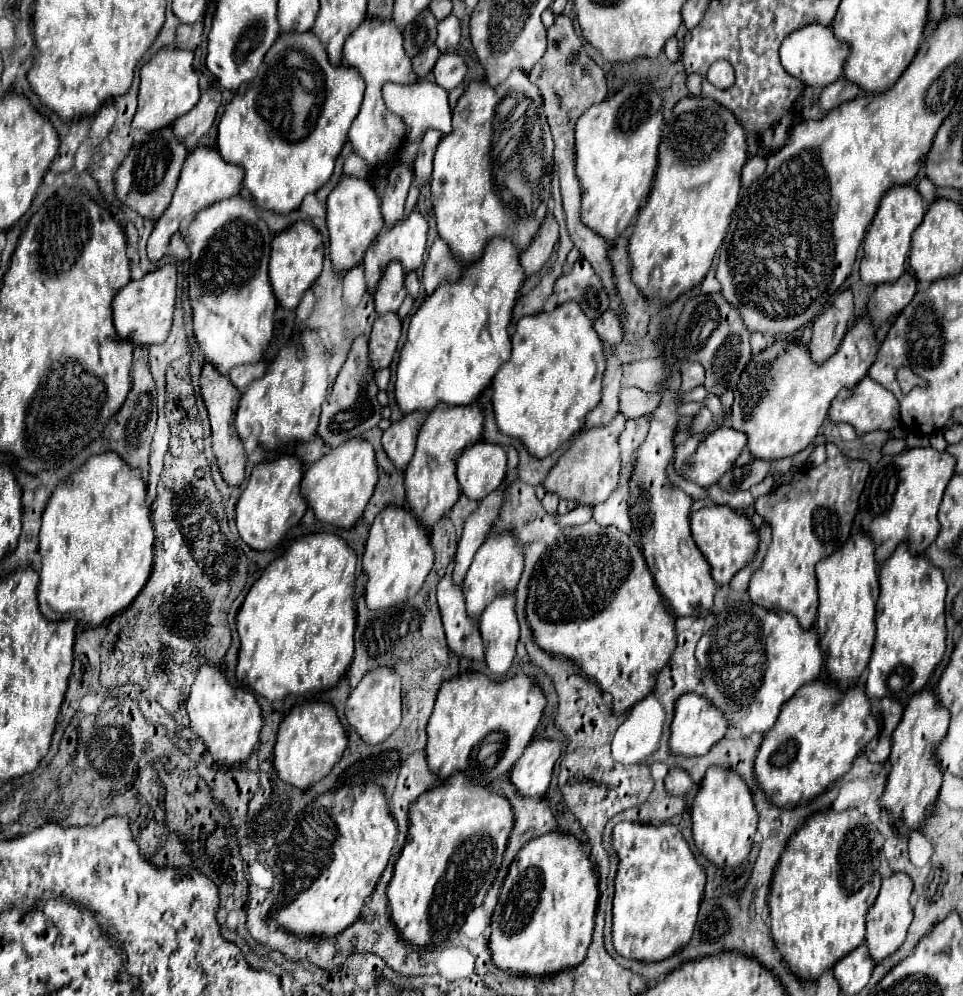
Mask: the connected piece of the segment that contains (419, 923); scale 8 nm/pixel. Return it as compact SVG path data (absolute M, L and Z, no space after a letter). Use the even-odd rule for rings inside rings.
M455 772L439 786L421 794L421 798L409 806L409 832L405 848L401 850L391 884L387 888L391 920L407 944L425 948L429 944L445 942L463 926L469 912L483 904L483 898L501 866L501 856L511 828L513 808L509 800L487 786L473 784L465 772Z

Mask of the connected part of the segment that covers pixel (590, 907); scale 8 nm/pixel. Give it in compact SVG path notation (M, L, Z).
M549 832L545 836L529 840L519 850L515 866L509 868L509 874L499 894L497 908L491 918L489 950L493 954L493 962L501 970L511 970L529 976L557 974L565 968L581 964L591 944L597 900L599 900L599 880L595 864L573 834Z

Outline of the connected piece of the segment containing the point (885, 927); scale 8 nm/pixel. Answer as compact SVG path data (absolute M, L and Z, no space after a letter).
M891 874L889 878L883 880L879 896L873 904L873 908L867 914L867 936L865 942L869 946L871 958L875 962L881 962L883 958L891 956L903 942L907 936L907 928L911 924L911 904L909 904L909 896L913 892L913 882L907 874Z

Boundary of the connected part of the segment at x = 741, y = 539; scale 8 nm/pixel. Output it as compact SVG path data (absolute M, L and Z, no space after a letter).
M713 504L713 506L705 506L697 510L691 516L691 534L697 548L701 550L701 554L707 558L709 566L713 568L711 576L715 584L719 586L727 586L739 570L743 570L755 560L757 546L759 546L759 530L751 524L747 516L737 514L729 506Z

